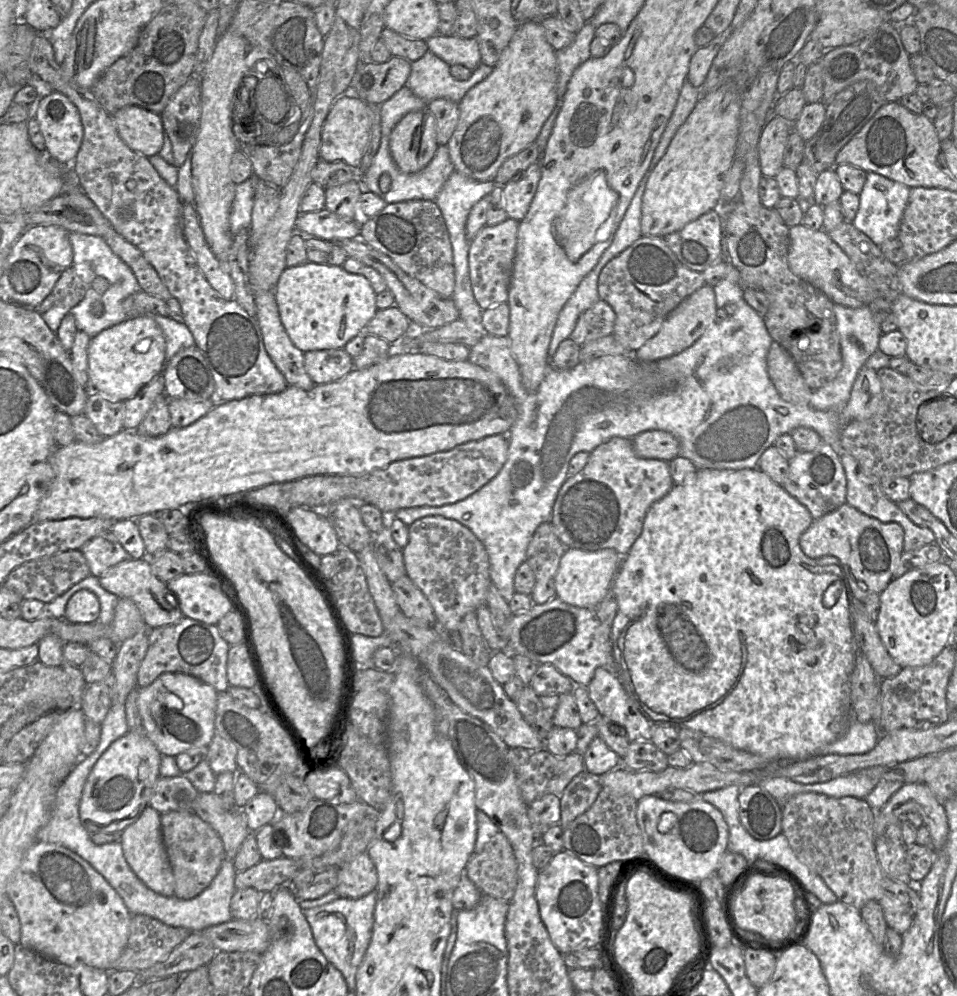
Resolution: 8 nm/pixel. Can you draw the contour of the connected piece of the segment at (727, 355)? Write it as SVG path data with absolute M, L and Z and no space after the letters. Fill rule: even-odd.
M738 301L736 305L737 310L733 315L728 316L720 323L714 323L693 345L678 354L655 362L640 362L633 355L605 355L590 361L579 362L576 366L567 370L560 370L549 364L547 366L546 374L538 389L534 392L527 393L526 398L522 400L521 416L517 423L513 425L508 432L509 444L507 458L500 471L492 480L461 501L439 507L423 506L402 508L393 514L394 517L402 521L405 525L410 526L420 518L427 516L440 516L456 520L469 528L482 542L488 553L490 562L490 577L493 586L508 603L516 592L514 588L514 578L517 568L524 561L526 562L527 548L536 529L542 523L550 521L557 494L563 483L569 477L569 462L578 452L584 451L590 453L597 446L613 437L632 439L635 435L644 431L662 430L672 434L679 441L680 453L678 456L689 459L697 469L742 470L757 468L760 456L767 448L774 445L780 435L786 433L790 434L798 427L807 427L816 431L821 437L822 442L830 445L833 450L841 456L844 453L840 446L842 410L840 412L831 410L816 410L810 405L798 405L785 401L776 390L768 375L767 354L773 339L766 328L763 316L756 312L748 303Z

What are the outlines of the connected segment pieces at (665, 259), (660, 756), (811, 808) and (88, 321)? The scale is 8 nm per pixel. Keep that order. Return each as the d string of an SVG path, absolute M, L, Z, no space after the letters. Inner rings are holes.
M641 236L611 259L598 278L598 294L615 312L612 335L630 351L636 351L660 330L667 316L687 297L705 284L702 272L690 270L675 256L663 237Z
M631 741L621 765L632 771L660 772L668 765L667 755L660 751L652 741Z
M813 792L801 793L789 798L783 805L781 833L786 836L797 858L823 879L838 900L858 910L869 901L878 902L883 909L887 926L903 934L914 921L919 909L920 896L909 885L889 877L881 868L874 846L875 817L876 811L870 808L865 799L850 796L832 798Z
M69 233L68 236L73 252L70 268L84 283L84 298L72 308L55 305L55 299L48 299L37 306L36 309L53 332L56 333L64 316L70 313L75 318L77 330L84 331L92 338L102 330L129 319L129 317L126 317L122 301L129 295L141 290L141 288L131 269L112 252L101 237L79 233ZM97 276L105 278L108 283L108 288L102 294L92 287L92 283Z

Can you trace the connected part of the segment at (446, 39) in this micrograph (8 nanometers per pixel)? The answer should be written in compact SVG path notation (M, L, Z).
M436 34L426 43L428 50L448 65L462 65L473 71L482 63L476 38Z

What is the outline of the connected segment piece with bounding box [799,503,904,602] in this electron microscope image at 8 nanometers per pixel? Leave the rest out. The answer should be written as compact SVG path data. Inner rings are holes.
M847 503L813 520L799 540L803 553L809 558L837 558L844 569L853 598L861 602L871 594L882 593L893 580L893 572L904 552L903 542L904 532L899 524L883 523Z

